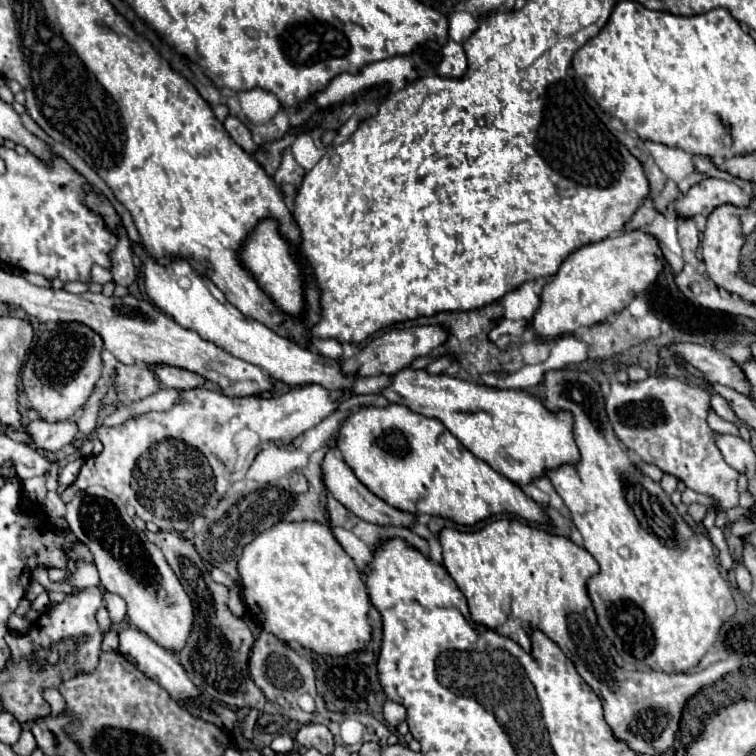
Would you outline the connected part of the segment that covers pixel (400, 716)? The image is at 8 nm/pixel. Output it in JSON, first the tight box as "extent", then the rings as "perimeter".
{"extent":[384,700,406,728],"perimeter":[[[388,700],[388,702],[384,704],[384,720],[386,720],[388,726],[396,728],[400,722],[406,720],[406,708],[404,708],[402,704],[396,704],[396,702]]]}

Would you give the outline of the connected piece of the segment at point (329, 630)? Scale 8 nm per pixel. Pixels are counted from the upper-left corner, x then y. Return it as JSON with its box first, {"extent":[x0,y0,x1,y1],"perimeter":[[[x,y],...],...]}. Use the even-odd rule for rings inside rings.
{"extent":[238,520,370,656],"perimeter":[[[310,520],[276,524],[268,532],[262,532],[252,544],[248,544],[248,548],[244,548],[244,554],[238,562],[238,572],[242,578],[244,602],[252,606],[248,608],[248,612],[260,622],[264,630],[272,632],[276,638],[284,642],[296,640],[304,648],[328,656],[346,656],[350,652],[364,650],[370,644],[370,598],[364,576],[328,526]]]}

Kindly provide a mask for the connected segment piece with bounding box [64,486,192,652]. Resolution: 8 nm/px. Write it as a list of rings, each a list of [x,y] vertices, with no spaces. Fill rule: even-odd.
[[[92,486],[66,504],[64,518],[76,538],[92,550],[102,588],[126,600],[128,622],[168,650],[178,652],[184,648],[192,626],[192,602],[160,548],[148,542],[146,534],[134,526],[120,498],[102,486]]]

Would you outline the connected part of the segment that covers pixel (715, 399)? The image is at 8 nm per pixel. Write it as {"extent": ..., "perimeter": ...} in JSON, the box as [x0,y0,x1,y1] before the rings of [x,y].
{"extent":[710,392,740,422],"perimeter":[[[712,392],[712,402],[710,402],[710,406],[712,406],[712,410],[714,410],[720,418],[730,420],[730,422],[740,422],[740,420],[738,420],[738,416],[734,414],[734,410],[730,408],[730,404],[728,404],[720,394]]]}

